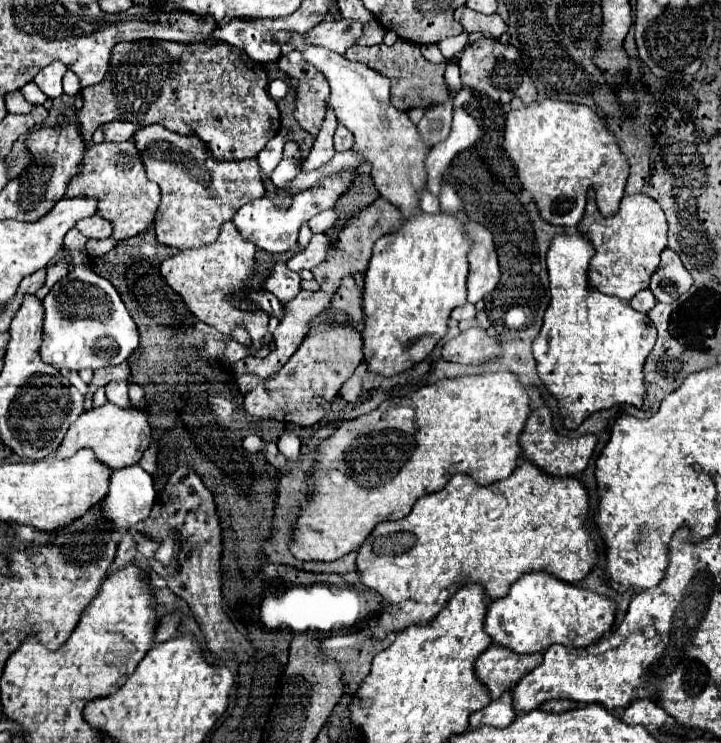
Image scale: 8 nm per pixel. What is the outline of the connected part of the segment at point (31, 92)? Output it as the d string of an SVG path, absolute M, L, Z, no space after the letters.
M27 83L27 85L21 89L21 93L23 93L23 97L25 97L31 105L43 105L43 103L47 101L47 97L43 95L43 91L37 89L35 83Z

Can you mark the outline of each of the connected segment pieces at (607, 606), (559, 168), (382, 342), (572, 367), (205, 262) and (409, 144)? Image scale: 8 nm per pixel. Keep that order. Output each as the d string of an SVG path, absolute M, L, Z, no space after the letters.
M547 573L519 577L503 599L495 599L485 617L485 633L495 645L513 649L519 655L541 653L553 643L587 647L599 641L613 625L615 603L597 593L559 581Z
M515 97L507 113L503 147L517 169L523 189L533 195L533 201L547 223L575 227L583 217L585 193L591 187L597 191L601 215L611 217L617 213L629 175L627 161L605 121L587 105L551 99L525 105Z
M419 213L391 233L381 237L365 271L365 285L363 285L363 313L365 313L365 327L361 331L363 337L363 353L369 373L381 377L393 377L411 369L415 363L421 363L429 353L435 349L439 339L447 333L447 321L451 311L457 305L463 305L467 299L467 271L469 263L465 255L471 247L471 241L463 233L463 215L449 215L449 213Z
M579 233L557 235L547 253L551 301L543 327L533 341L537 375L559 401L561 417L571 417L575 427L591 413L617 405L643 407L643 365L653 351L657 329L645 313L635 311L617 297L601 295L587 287L587 267L595 249Z
M227 221L221 227L221 233L215 243L191 251L181 251L179 255L165 259L161 263L161 273L199 321L215 327L225 335L229 335L235 327L245 327L247 331L251 331L253 345L257 345L267 335L269 317L265 317L265 313L259 309L247 311L249 305L237 303L235 299L241 293L243 281L253 275L253 255L255 245L251 245L251 241L243 241L243 237L239 237L239 231L235 229L235 223Z
M277 33L275 39L279 43L293 41L295 49L299 49L311 65L315 65L329 81L331 95L329 95L329 107L335 111L337 121L345 125L353 137L355 143L351 149L355 153L363 153L363 161L371 165L371 179L379 191L381 197L387 197L391 205L401 209L403 219L411 217L411 213L419 213L419 193L427 187L427 169L425 159L431 151L431 145L427 145L417 125L409 119L407 111L395 109L389 101L389 79L375 73L363 63L351 63L343 55L337 55L323 47L307 47L305 35L297 33Z

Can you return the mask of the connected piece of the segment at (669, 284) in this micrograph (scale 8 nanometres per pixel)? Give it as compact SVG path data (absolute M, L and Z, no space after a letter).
M665 249L661 253L661 263L655 269L655 273L651 275L651 293L655 295L655 299L659 303L673 303L675 299L679 299L685 291L689 291L689 287L693 285L693 277L691 273L683 267L681 259L677 253L673 253L671 249Z

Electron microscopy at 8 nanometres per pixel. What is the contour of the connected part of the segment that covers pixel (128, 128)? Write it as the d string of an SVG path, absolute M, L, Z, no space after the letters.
M111 121L101 127L105 141L129 141L131 135L139 129L139 125L127 123L127 121Z

